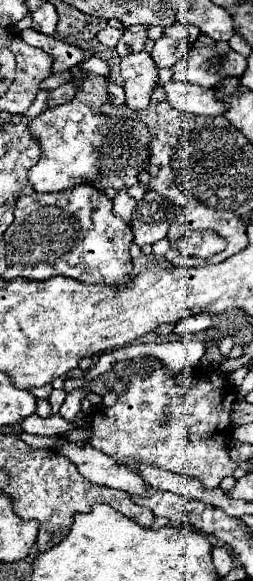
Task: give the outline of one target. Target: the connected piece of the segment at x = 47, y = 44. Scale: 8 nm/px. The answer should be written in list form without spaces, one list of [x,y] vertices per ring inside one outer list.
[[[25,29],[25,31],[21,31],[21,39],[23,39],[25,43],[33,45],[33,47],[39,47],[39,49],[47,51],[47,53],[53,57],[53,61],[55,61],[53,73],[59,73],[59,71],[63,71],[63,69],[71,69],[71,67],[75,67],[75,65],[79,65],[81,61],[85,61],[85,59],[91,57],[89,51],[83,51],[83,49],[73,47],[73,45],[69,45],[69,43],[63,43],[63,41],[59,41],[59,39],[55,39],[55,37],[43,35],[43,33],[35,31],[35,29]]]

